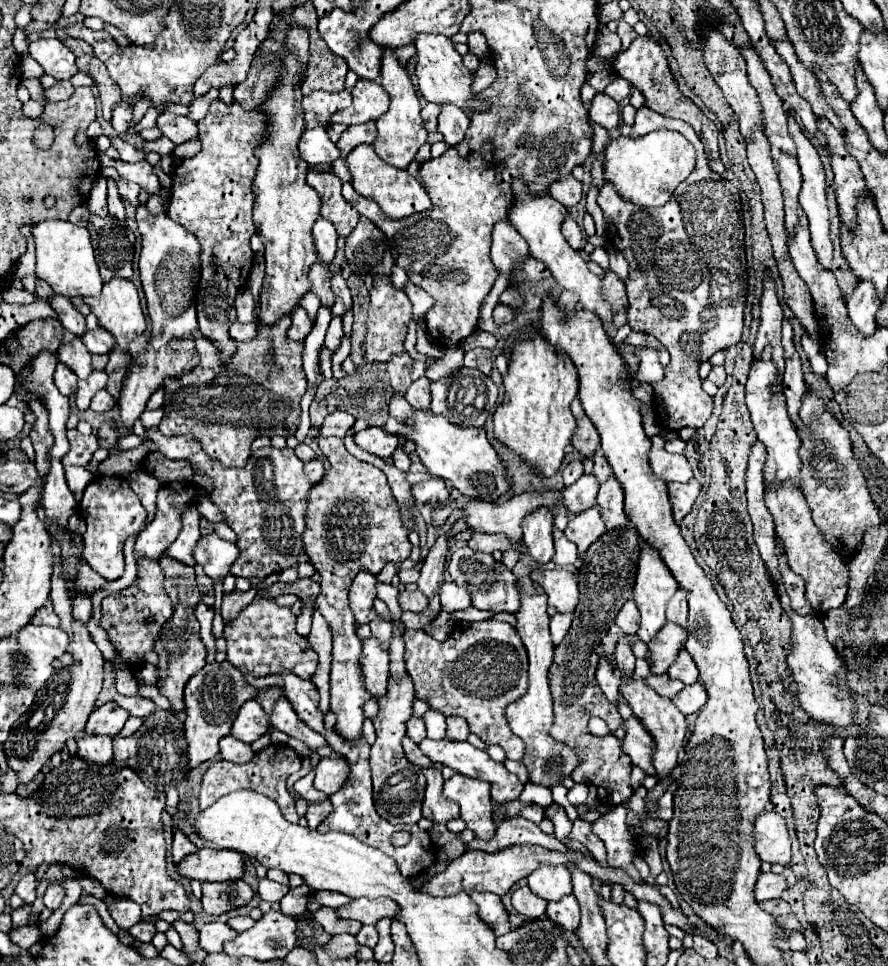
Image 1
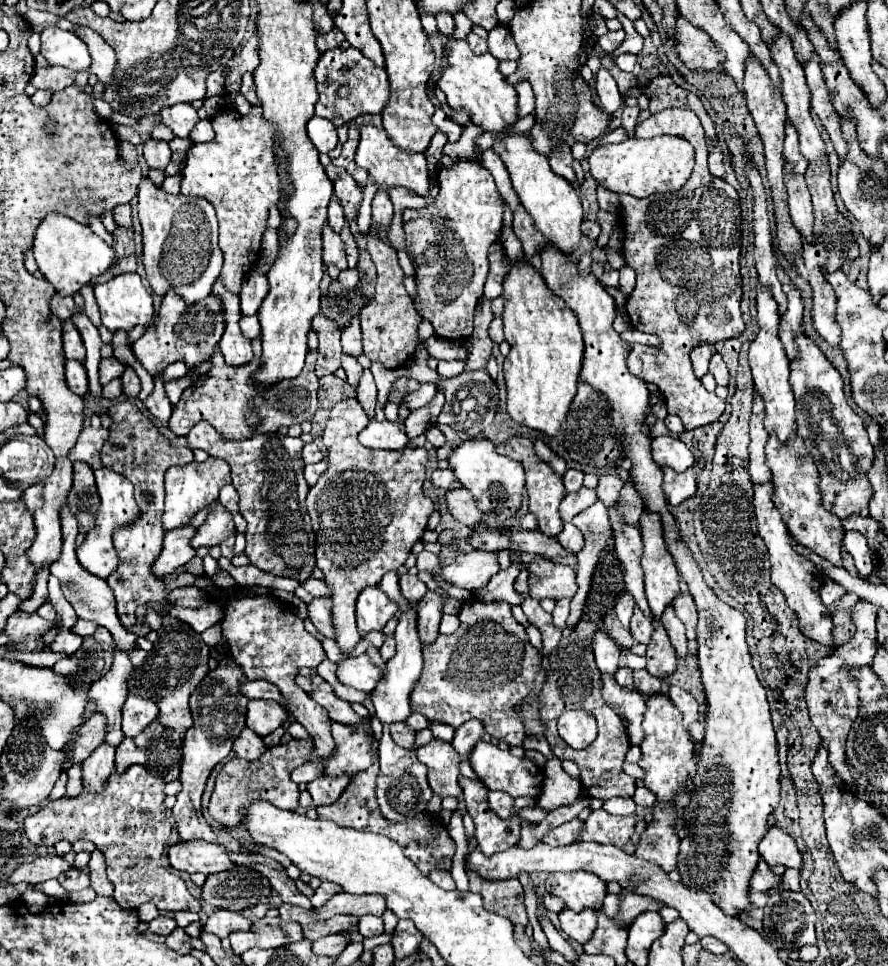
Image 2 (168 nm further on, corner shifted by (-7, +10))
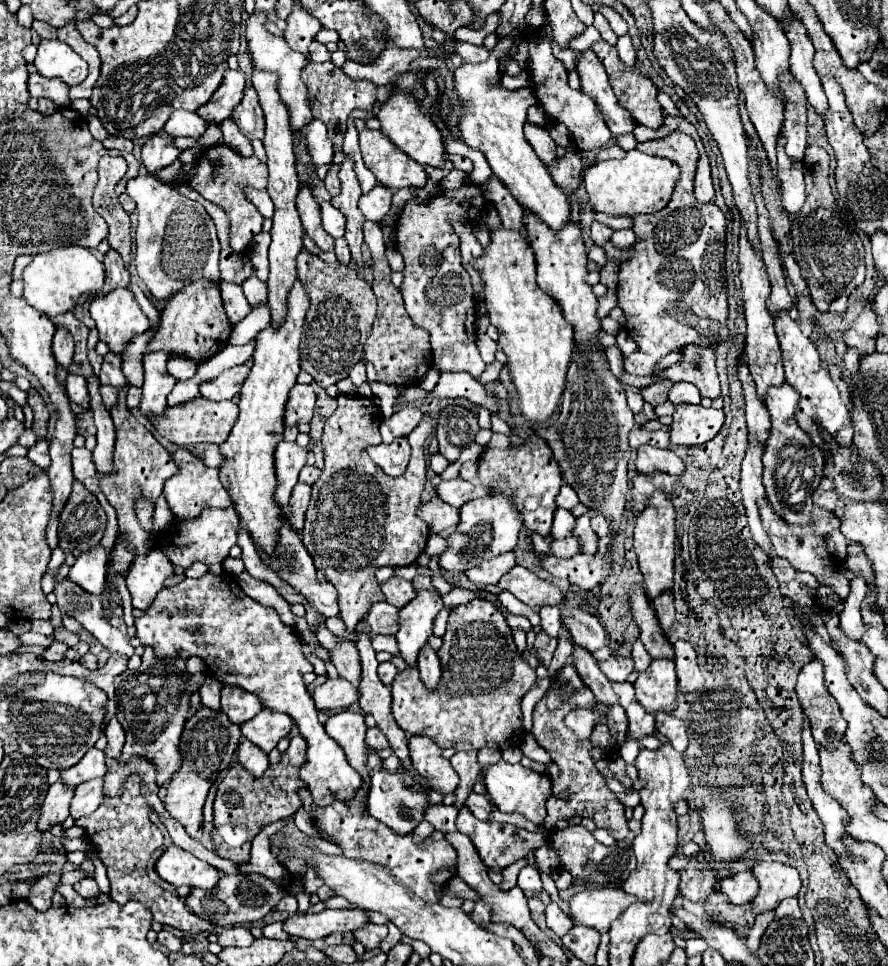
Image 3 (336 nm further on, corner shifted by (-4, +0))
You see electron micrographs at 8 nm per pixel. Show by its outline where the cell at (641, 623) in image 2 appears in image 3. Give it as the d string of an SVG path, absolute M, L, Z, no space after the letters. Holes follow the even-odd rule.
M637 640L635 644L633 644L633 662L635 662L635 670L637 672L643 672L647 666L649 666L649 662L651 662L651 656L649 656L649 652L645 650L645 646L643 646L643 642L641 640Z

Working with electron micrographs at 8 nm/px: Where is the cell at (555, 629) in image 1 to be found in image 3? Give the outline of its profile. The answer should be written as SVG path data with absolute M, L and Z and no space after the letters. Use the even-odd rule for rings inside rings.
M543 606L541 612L541 628L549 634L549 636L559 636L559 630L561 630L561 612L559 612L559 606Z

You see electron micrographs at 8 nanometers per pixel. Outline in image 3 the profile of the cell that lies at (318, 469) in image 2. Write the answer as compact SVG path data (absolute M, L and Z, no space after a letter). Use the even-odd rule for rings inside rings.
M297 482L297 486L293 488L293 494L291 494L291 506L289 506L287 518L291 520L291 526L299 532L303 528L303 518L307 512L309 498L311 498L311 486L305 482Z

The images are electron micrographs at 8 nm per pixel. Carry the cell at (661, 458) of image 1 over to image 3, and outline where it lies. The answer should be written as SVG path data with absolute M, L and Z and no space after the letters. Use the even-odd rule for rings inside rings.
M639 446L637 470L641 474L651 474L659 470L659 472L667 472L673 476L681 476L685 472L685 464L671 450L661 450L655 446Z

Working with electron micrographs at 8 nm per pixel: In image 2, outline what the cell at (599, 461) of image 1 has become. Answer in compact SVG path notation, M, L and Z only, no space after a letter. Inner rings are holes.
M602 472L602 474L600 474L598 488L596 488L598 500L600 500L606 508L614 506L616 500L618 500L620 488L622 488L622 480L620 480L618 476L614 476L614 472Z

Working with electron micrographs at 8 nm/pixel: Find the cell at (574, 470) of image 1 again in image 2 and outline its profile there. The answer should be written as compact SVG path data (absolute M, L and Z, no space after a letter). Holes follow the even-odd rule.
M570 468L564 474L564 486L566 486L566 490L568 492L578 492L578 488L582 488L582 478L584 478L584 472L582 470Z

